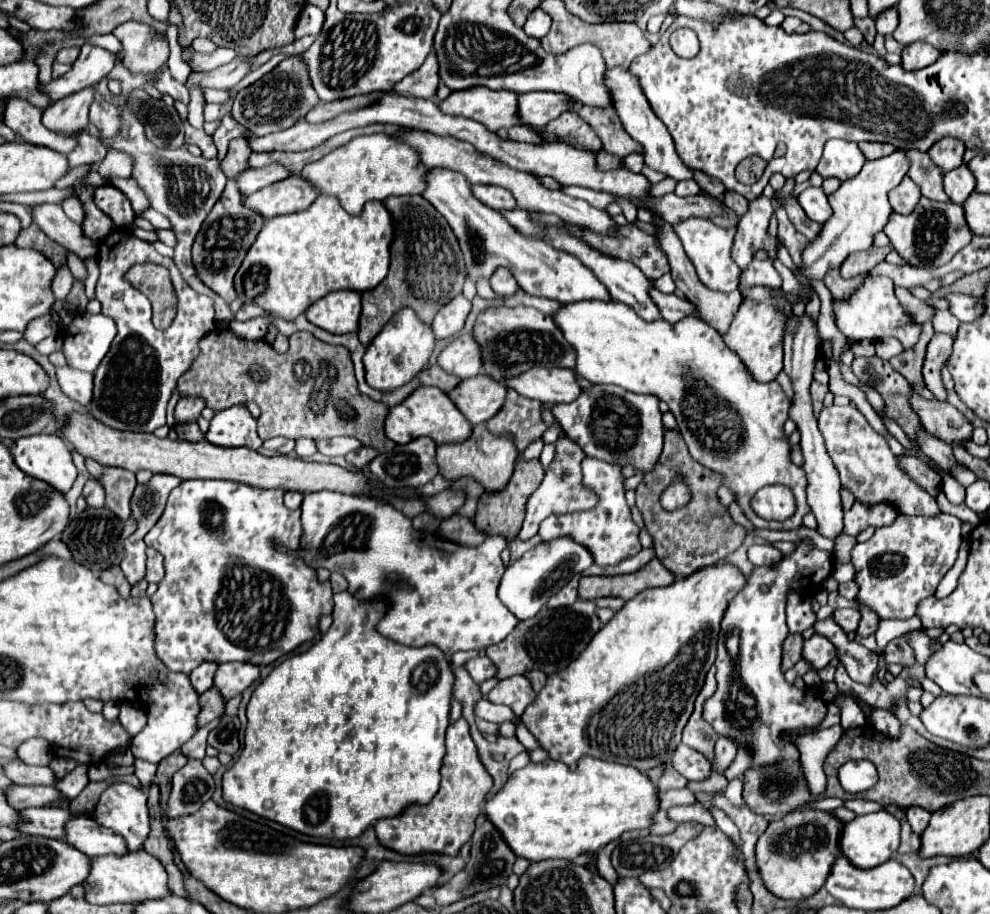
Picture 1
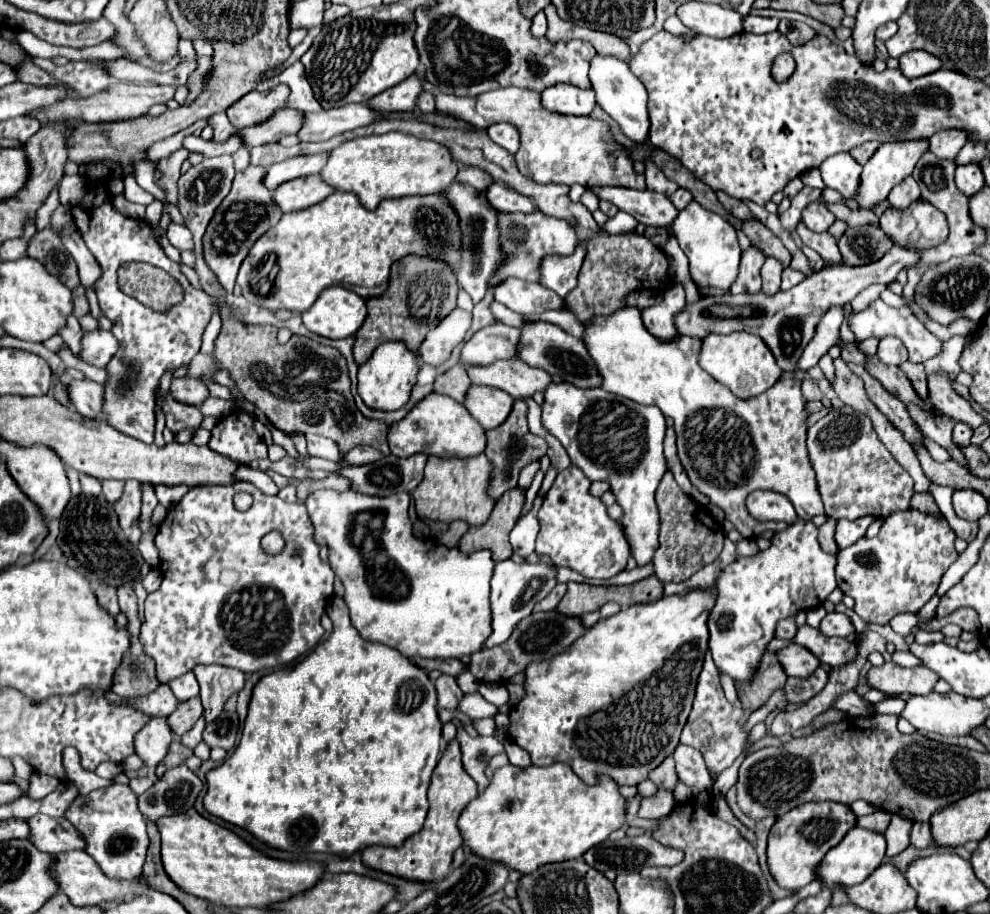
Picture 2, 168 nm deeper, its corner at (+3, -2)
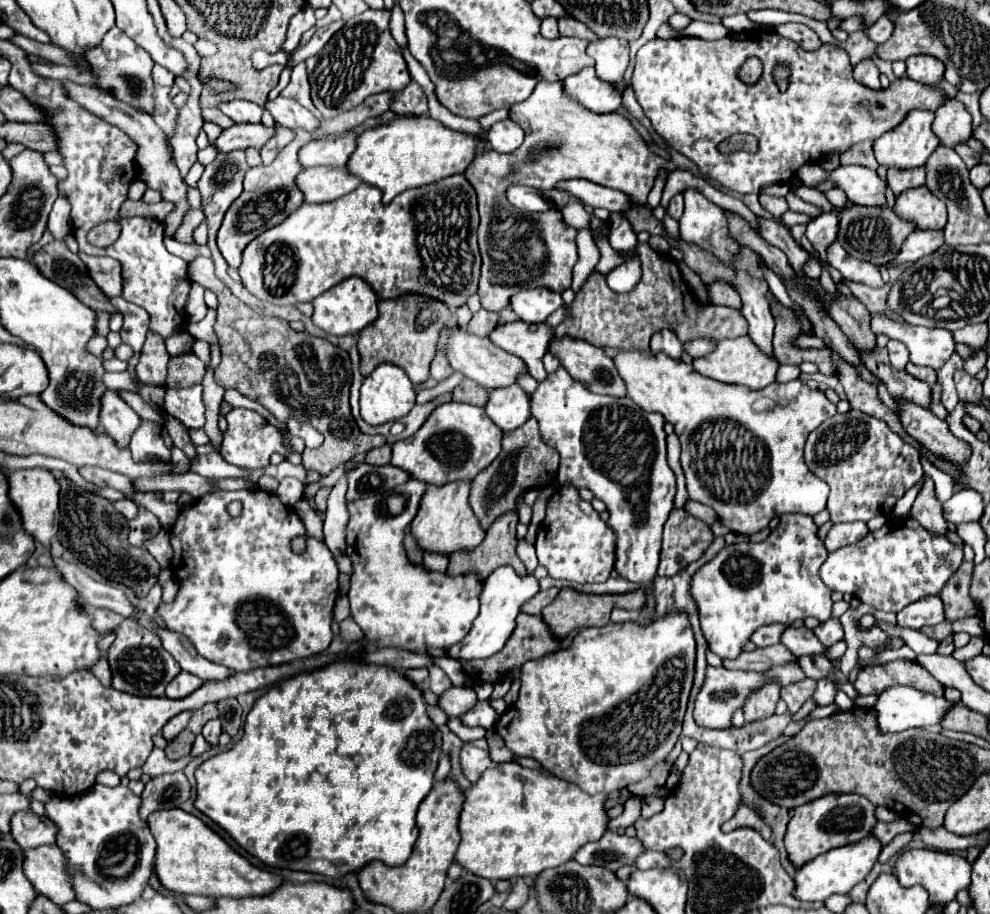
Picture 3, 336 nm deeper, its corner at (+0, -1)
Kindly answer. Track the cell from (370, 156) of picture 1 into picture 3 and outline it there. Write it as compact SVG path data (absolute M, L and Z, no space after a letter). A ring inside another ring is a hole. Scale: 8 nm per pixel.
M429 115L417 119L395 119L387 125L367 129L357 137L355 151L347 161L347 171L359 177L363 183L373 185L383 191L383 205L387 205L395 195L431 185L455 173L463 173L475 157L475 139L471 135L453 131Z

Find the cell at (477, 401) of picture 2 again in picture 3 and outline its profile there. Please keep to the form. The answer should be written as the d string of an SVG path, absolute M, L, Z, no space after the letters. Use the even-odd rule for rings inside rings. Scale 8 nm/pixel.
M509 385L505 389L493 389L489 391L485 413L505 433L513 431L531 417L529 395L519 385Z

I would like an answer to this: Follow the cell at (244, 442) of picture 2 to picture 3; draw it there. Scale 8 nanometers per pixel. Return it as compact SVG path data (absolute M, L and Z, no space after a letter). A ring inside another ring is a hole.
M231 409L225 417L227 417L229 425L227 425L227 431L223 433L219 453L227 463L233 463L239 467L249 467L249 469L259 469L259 467L269 465L269 457L275 451L285 455L279 431L271 423L267 423L259 413L255 413L251 409Z

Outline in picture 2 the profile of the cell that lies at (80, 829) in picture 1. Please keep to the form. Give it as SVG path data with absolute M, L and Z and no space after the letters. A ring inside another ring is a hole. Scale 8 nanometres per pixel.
M36 814L26 820L30 826L28 840L40 852L68 852L68 850L82 850L84 840L76 836L76 830L64 818L48 818L44 814Z

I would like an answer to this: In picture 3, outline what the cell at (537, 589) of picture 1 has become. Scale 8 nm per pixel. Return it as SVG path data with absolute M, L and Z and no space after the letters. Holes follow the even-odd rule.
M507 565L495 569L485 579L485 587L481 593L479 617L473 621L469 635L455 647L447 649L449 657L453 657L453 659L483 659L483 657L491 657L491 655L499 653L505 647L507 639L511 637L511 631L515 631L515 619L521 611L521 605L527 603L537 593L539 593L539 581L535 579L535 575L521 577L515 573L513 567L507 567Z

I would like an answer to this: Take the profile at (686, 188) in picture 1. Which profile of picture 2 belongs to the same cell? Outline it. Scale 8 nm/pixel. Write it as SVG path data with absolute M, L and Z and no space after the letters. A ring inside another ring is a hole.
M678 188L678 190L670 196L670 202L672 202L678 210L682 210L690 200L692 200L692 194L690 194L688 190L684 190L684 188Z

